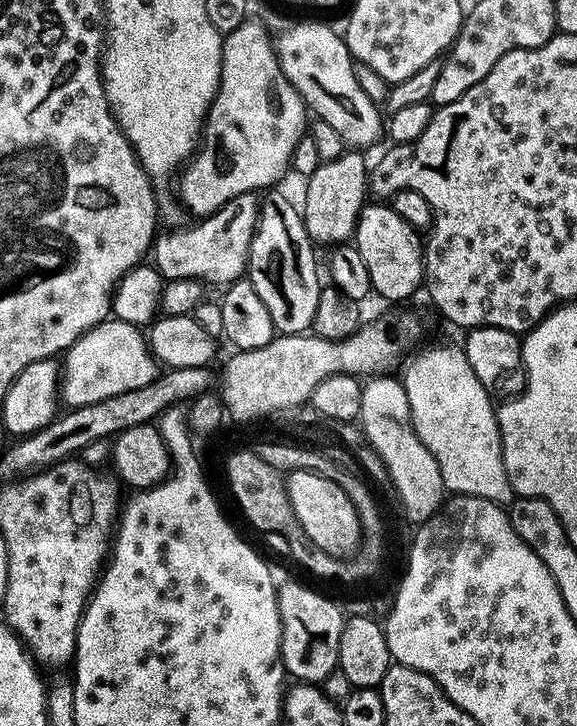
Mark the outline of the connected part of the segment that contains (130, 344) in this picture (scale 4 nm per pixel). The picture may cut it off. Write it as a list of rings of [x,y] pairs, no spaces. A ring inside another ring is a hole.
[[[117,318],[106,319],[97,328],[89,330],[67,349],[64,358],[62,384],[66,389],[66,400],[68,396],[72,406],[93,404],[126,390],[138,390],[151,384],[158,375],[158,360],[152,355],[145,333],[137,325]]]

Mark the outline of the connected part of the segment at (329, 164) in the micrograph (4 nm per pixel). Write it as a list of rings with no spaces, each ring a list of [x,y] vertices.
[[[345,150],[333,160],[320,162],[307,177],[302,215],[308,239],[317,245],[340,246],[353,239],[356,223],[360,220],[360,213],[366,204],[366,164],[364,168],[364,160],[360,156],[363,155],[359,151]]]

